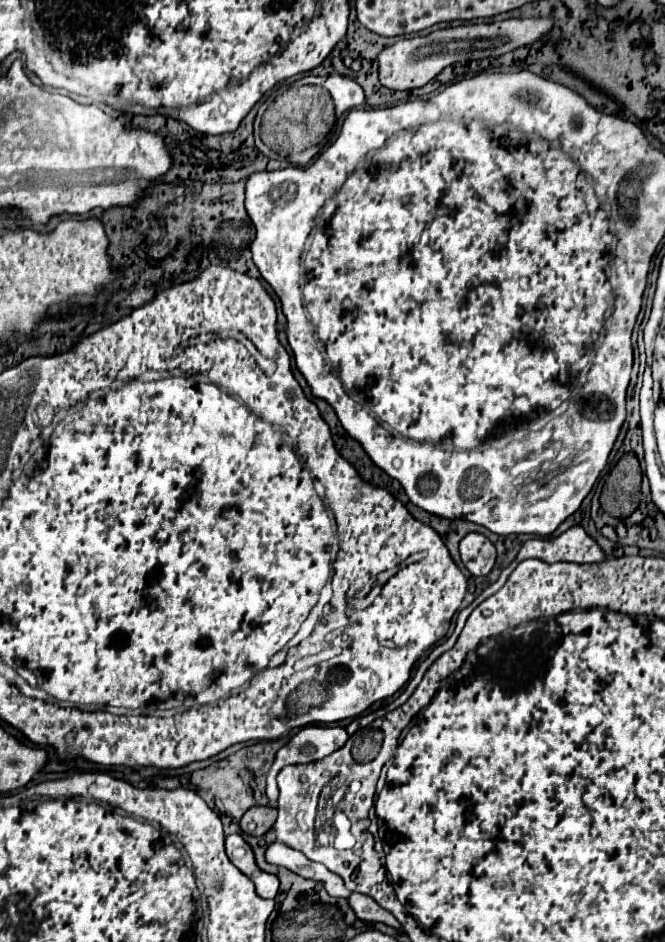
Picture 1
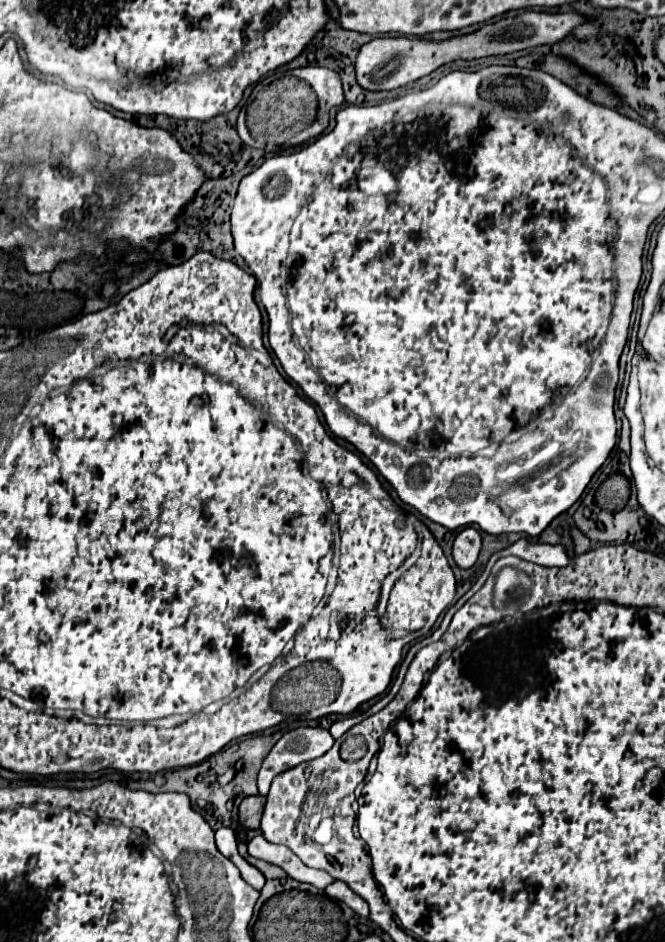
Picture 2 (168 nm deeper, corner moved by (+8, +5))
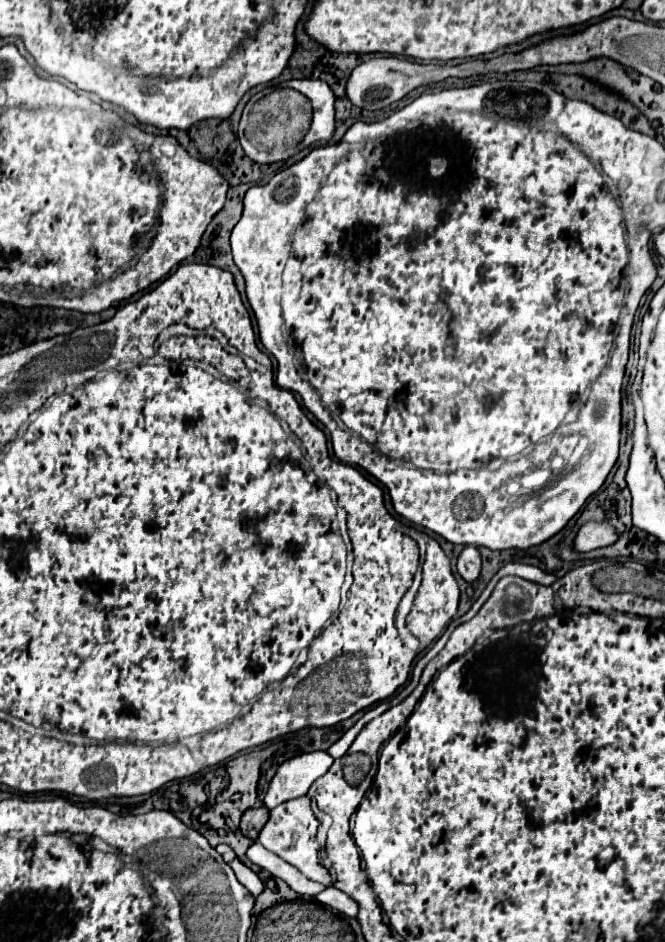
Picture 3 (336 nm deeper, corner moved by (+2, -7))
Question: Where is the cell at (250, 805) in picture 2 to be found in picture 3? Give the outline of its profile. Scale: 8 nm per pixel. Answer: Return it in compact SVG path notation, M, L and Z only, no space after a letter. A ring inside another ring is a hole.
M260 806L260 808L250 808L242 814L240 820L240 832L252 840L258 838L260 830L264 828L264 824L268 822L268 808Z

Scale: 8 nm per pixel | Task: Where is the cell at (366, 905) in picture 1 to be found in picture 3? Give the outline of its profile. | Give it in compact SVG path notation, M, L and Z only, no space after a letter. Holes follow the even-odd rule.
M328 886L328 888L324 888L320 894L316 894L314 896L320 904L324 904L324 906L328 906L328 908L334 908L334 910L338 910L340 914L346 914L346 916L356 916L356 912L358 912L358 904L348 896L348 894L344 894L342 890L338 890L338 888L334 888L334 886Z

